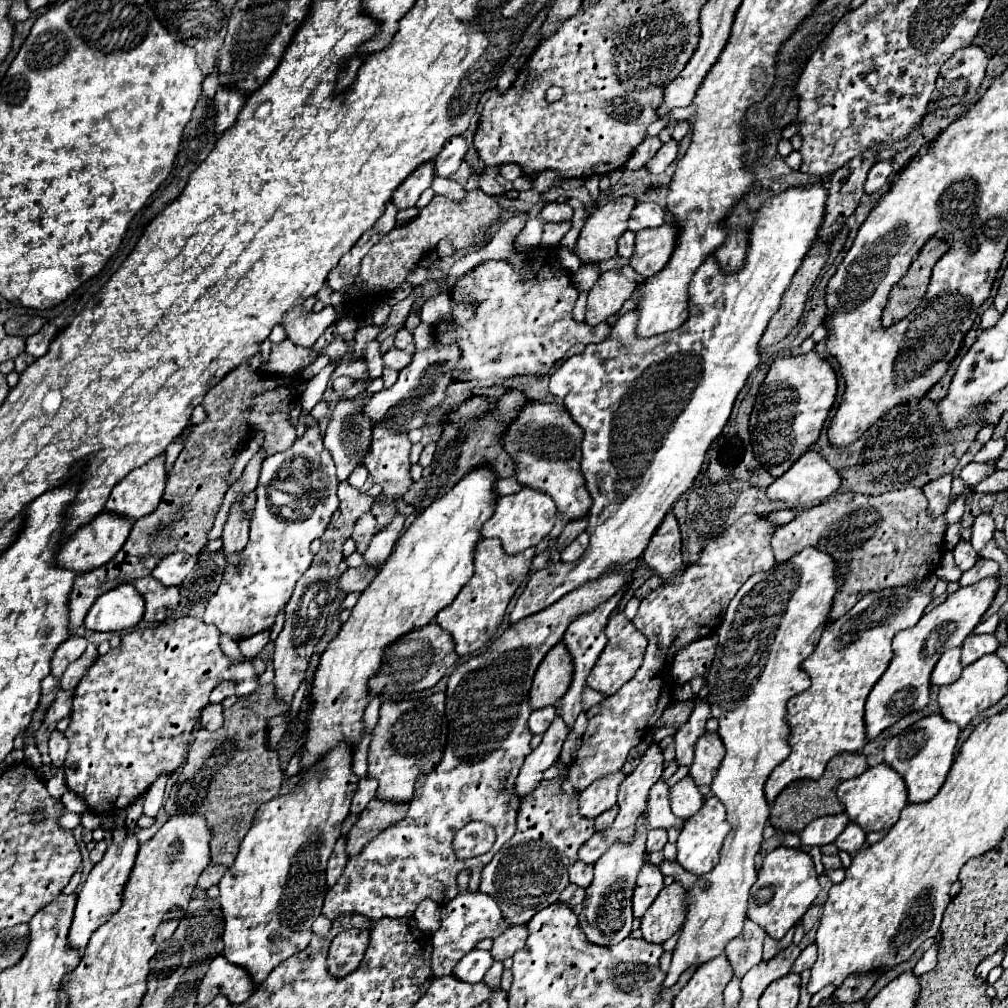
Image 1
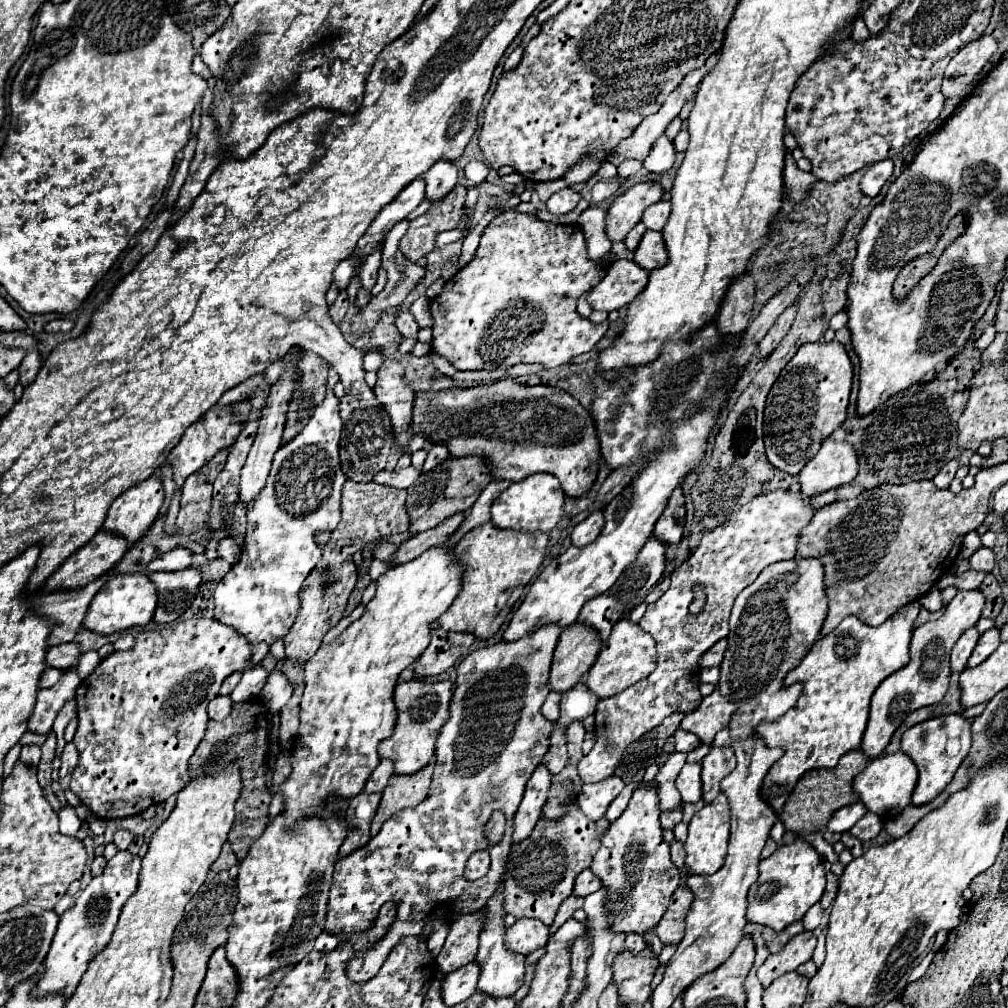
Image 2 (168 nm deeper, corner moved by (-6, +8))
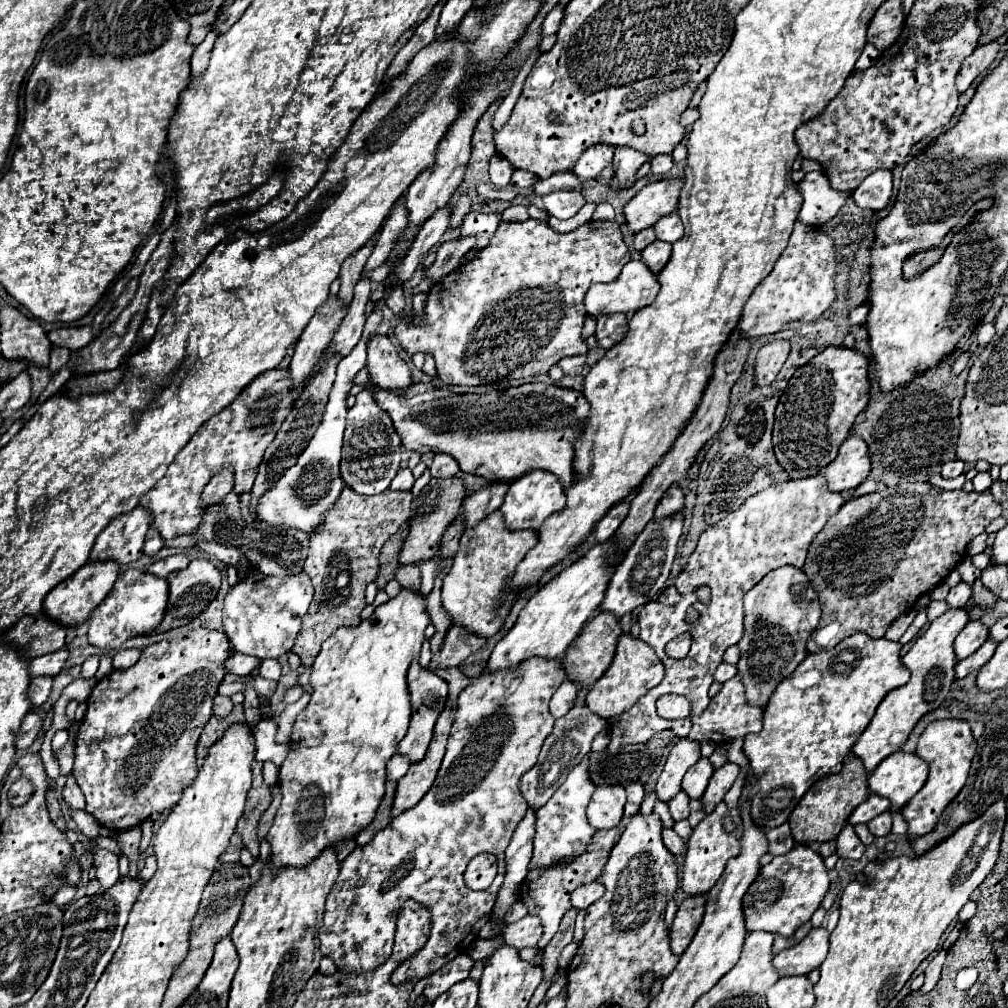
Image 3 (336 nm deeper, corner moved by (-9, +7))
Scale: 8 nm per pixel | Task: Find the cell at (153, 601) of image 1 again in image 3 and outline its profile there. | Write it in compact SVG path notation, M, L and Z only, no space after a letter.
M194 559L184 571L174 571L166 577L170 585L168 607L156 633L182 627L192 621L194 603L210 603L220 589L220 571L208 559Z

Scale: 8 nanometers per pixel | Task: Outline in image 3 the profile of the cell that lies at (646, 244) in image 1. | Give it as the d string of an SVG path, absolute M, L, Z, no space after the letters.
M654 241L650 243L646 249L642 249L642 261L650 267L650 271L656 275L658 271L662 271L662 267L668 263L672 245L664 243L664 241Z

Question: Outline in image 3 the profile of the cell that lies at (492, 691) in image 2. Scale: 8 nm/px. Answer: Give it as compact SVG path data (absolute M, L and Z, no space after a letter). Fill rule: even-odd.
M532 657L518 667L498 671L484 669L460 693L446 755L430 791L416 807L394 817L392 823L378 831L368 845L356 847L340 865L340 875L326 899L326 915L320 929L320 951L322 955L332 957L336 967L366 973L384 963L394 943L396 913L406 899L414 899L430 911L432 929L426 945L416 951L414 957L408 957L394 969L390 977L392 983L402 983L402 979L422 979L472 947L472 943L478 939L478 931L490 917L498 887L504 881L504 849L518 821L528 809L528 803L520 791L520 777L534 767L544 739L552 733L554 717L548 711L548 701L562 681L566 681L566 673L558 659ZM484 851L496 855L498 875L492 889L472 891L464 885L462 873L466 863Z

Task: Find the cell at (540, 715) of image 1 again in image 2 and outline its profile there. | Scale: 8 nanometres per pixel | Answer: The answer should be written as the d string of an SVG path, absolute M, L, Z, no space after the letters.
M549 692L549 696L545 698L545 704L543 704L543 716L551 722L555 722L559 718L559 702L561 702L561 694L559 692Z

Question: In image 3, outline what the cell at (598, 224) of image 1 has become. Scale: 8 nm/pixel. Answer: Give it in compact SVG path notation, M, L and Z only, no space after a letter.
M660 179L638 191L624 207L628 231L638 233L646 227L652 227L662 215L676 211L680 189L680 179Z

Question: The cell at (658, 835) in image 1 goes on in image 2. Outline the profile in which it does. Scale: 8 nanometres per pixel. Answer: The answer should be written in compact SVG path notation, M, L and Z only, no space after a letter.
M683 808L681 810L667 810L661 812L661 826L663 828L673 828L675 824L679 824L683 818Z

